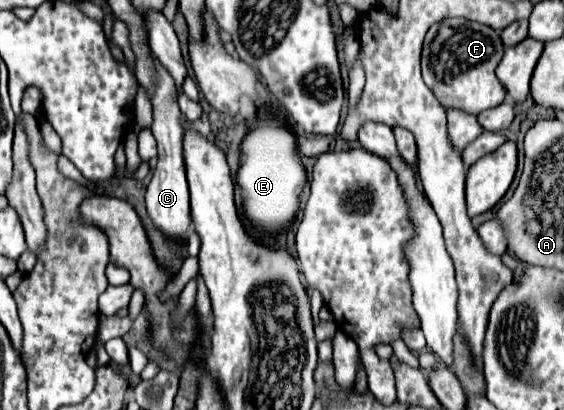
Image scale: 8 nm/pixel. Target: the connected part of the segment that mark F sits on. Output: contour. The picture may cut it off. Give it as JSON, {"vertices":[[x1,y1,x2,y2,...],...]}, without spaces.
{"vertices":[[449,18,429,28,423,42,423,80,437,96,443,108,463,110,467,114,479,114,493,106,499,106,507,92,495,76,495,68,503,58,503,44,499,34,485,26,465,18]]}

